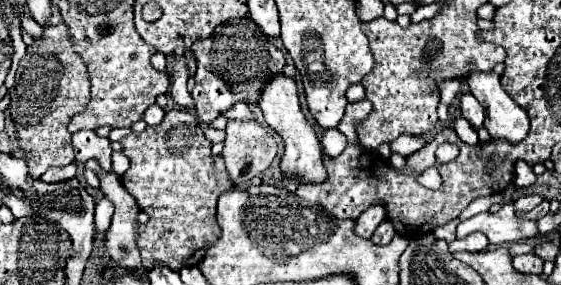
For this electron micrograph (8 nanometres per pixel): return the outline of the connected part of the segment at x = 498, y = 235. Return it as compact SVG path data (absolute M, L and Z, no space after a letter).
M511 202L503 204L499 212L483 212L477 214L457 226L457 238L465 238L471 232L483 232L491 244L511 244L519 240L539 238L539 230L535 226L535 220L525 220L515 214L515 208Z

